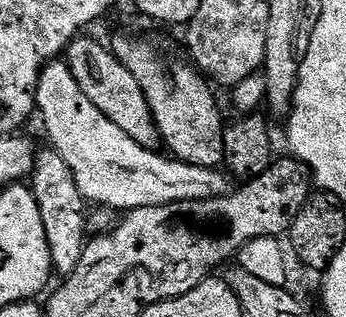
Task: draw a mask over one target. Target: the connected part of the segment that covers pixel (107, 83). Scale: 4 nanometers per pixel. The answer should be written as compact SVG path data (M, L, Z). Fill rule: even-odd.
M78 36L67 47L67 61L71 68L71 76L75 76L75 84L83 88L87 100L111 120L111 124L119 124L135 144L148 150L157 150L161 142L161 134L153 119L151 108L147 104L147 96L143 96L143 88L139 88L139 80L119 64L108 45L100 46L93 38Z

